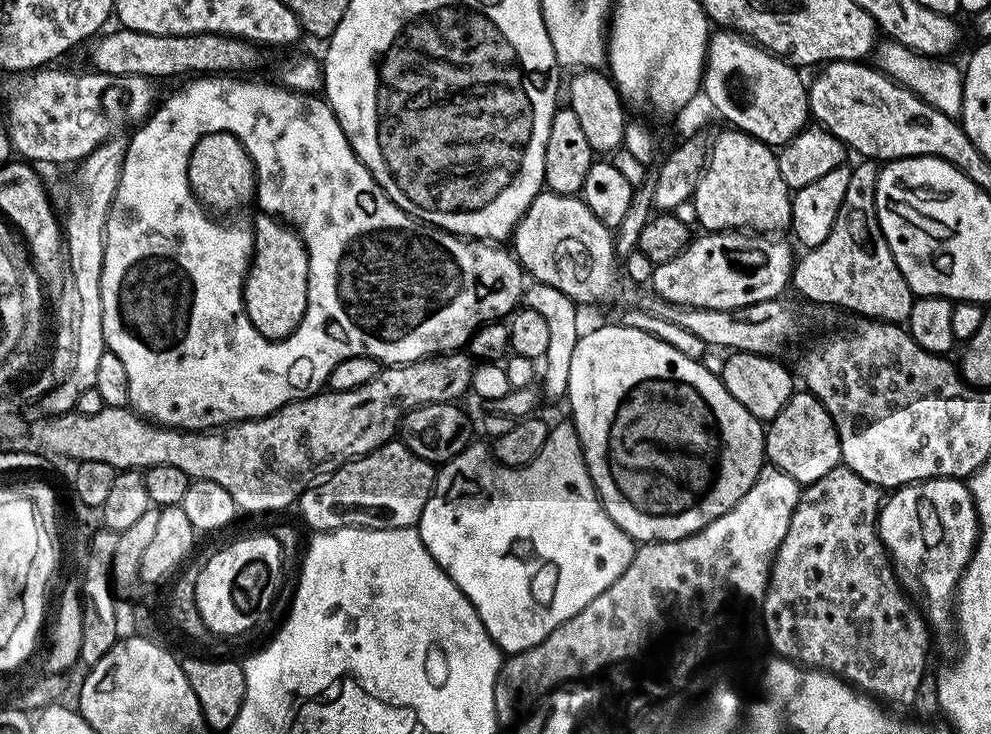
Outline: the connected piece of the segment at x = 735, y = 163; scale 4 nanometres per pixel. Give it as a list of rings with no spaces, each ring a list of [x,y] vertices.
[[[739,130],[720,132],[710,140],[704,173],[690,201],[701,229],[708,232],[751,230],[780,234],[792,223],[793,193],[782,182],[776,152],[769,145]]]

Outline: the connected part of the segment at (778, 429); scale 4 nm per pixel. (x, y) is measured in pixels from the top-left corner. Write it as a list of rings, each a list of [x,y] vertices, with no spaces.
[[[793,391],[792,397],[782,406],[782,410],[767,425],[764,434],[764,450],[769,465],[794,478],[802,486],[814,484],[826,478],[836,468],[841,467],[840,439],[834,422],[818,402],[813,392]]]

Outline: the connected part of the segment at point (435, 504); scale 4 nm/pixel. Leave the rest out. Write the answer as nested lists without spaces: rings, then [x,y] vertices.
[[[571,422],[553,423],[548,430],[546,446],[542,446],[538,458],[534,458],[534,462],[521,468],[507,468],[504,464],[499,464],[487,443],[467,444],[454,459],[445,462],[437,471],[432,496],[426,502],[420,515],[418,531],[426,550],[430,550],[430,554],[438,562],[438,566],[442,566],[442,570],[455,582],[458,590],[462,590],[462,594],[466,594],[466,598],[474,606],[478,618],[482,618],[482,626],[486,626],[490,638],[504,654],[524,652],[527,648],[538,646],[555,628],[562,626],[582,610],[586,610],[586,606],[590,606],[590,602],[594,602],[594,598],[598,598],[598,594],[602,594],[607,588],[614,586],[614,582],[618,582],[622,578],[622,574],[626,574],[638,547],[637,541],[631,540],[616,525],[614,518],[610,518],[610,514],[606,514],[600,501],[600,495],[597,494],[594,482],[588,473],[576,428]]]

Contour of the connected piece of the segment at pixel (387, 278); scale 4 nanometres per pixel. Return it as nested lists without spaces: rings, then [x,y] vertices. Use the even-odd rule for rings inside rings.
[[[228,74],[201,75],[199,78],[189,79],[185,88],[170,93],[165,100],[163,97],[152,115],[127,137],[126,158],[106,222],[106,254],[102,262],[102,334],[106,334],[107,351],[122,358],[126,378],[130,378],[128,402],[133,412],[159,424],[161,428],[179,428],[189,432],[220,430],[242,420],[258,420],[261,416],[268,416],[279,408],[284,408],[293,400],[317,395],[327,385],[334,366],[338,366],[338,362],[346,358],[369,356],[379,360],[384,366],[413,364],[415,360],[463,349],[481,324],[507,317],[516,311],[526,289],[526,273],[521,268],[520,261],[507,247],[456,236],[441,228],[433,228],[431,224],[421,224],[419,220],[406,214],[406,210],[398,207],[377,186],[370,170],[358,159],[327,99],[316,94],[292,92],[288,88],[280,87],[276,82],[258,84],[254,80],[242,79],[246,78],[235,78]],[[214,131],[229,132],[240,140],[256,168],[255,203],[258,202],[263,213],[275,216],[295,228],[308,252],[308,291],[312,293],[308,298],[308,312],[285,340],[268,340],[258,334],[244,309],[244,278],[248,275],[248,265],[252,263],[254,235],[249,221],[247,224],[244,220],[224,218],[219,224],[218,221],[211,220],[216,218],[202,206],[187,180],[187,164],[190,162],[191,151],[200,138]],[[316,291],[324,292],[324,296],[316,296]]]

